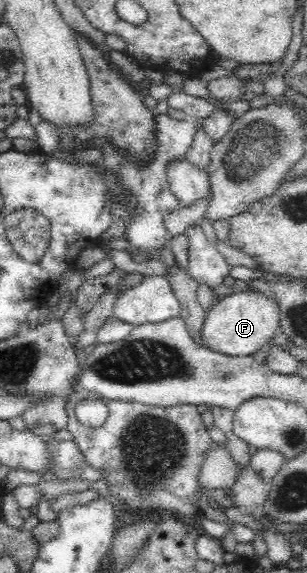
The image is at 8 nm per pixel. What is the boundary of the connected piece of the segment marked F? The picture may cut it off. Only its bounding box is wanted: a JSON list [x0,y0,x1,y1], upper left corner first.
[202,288,279,356]

